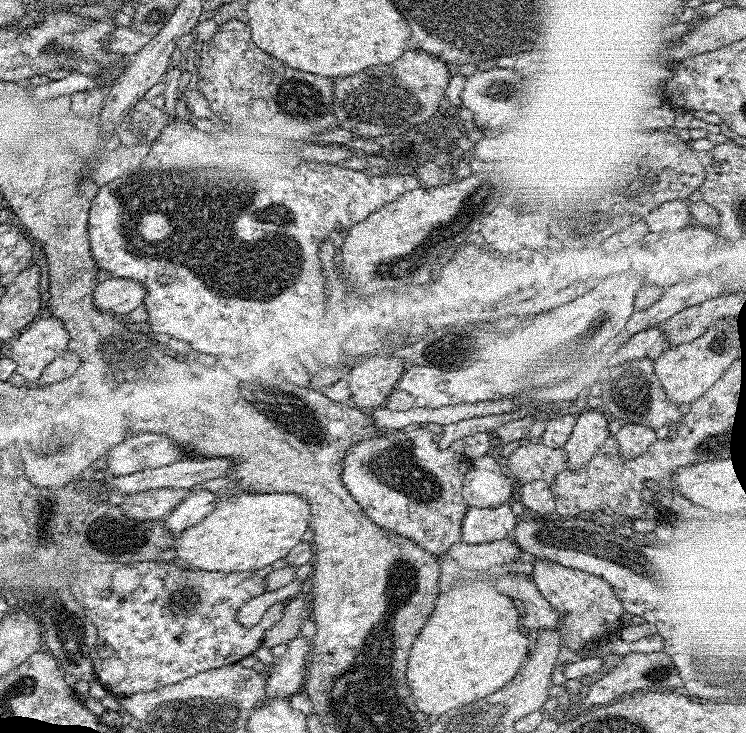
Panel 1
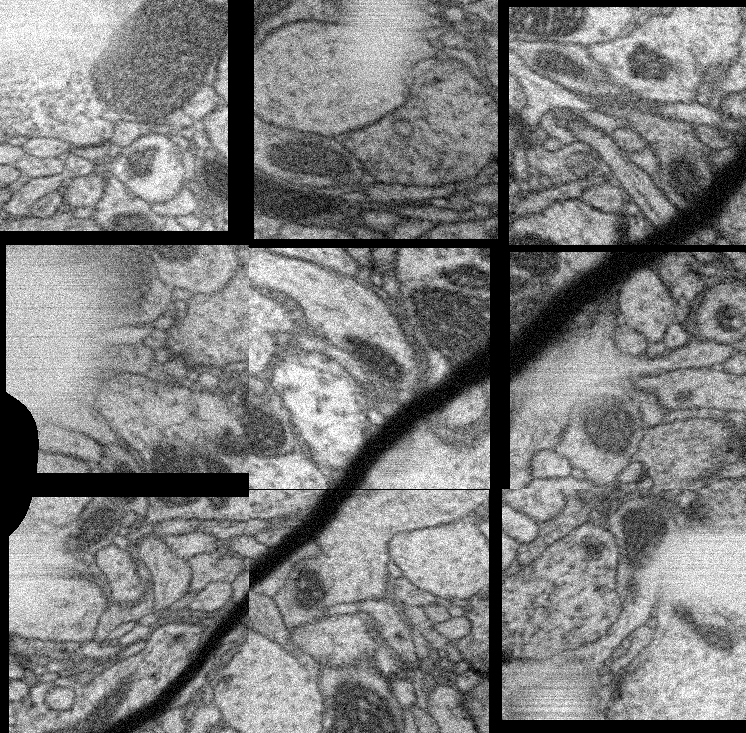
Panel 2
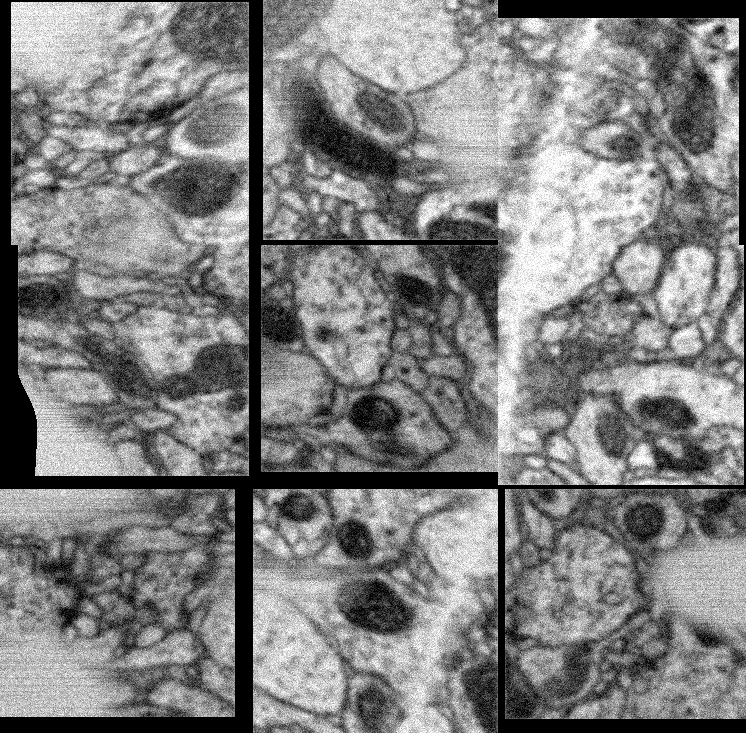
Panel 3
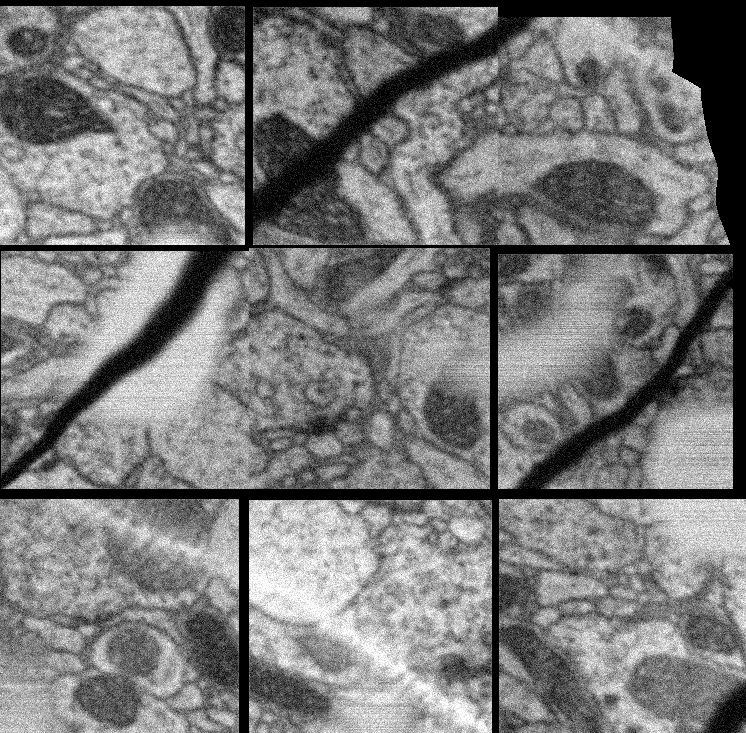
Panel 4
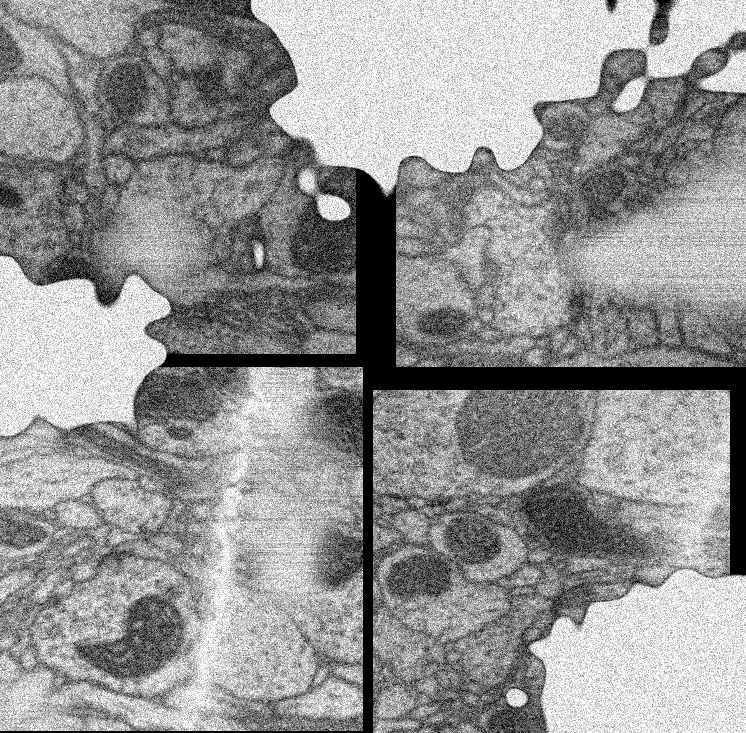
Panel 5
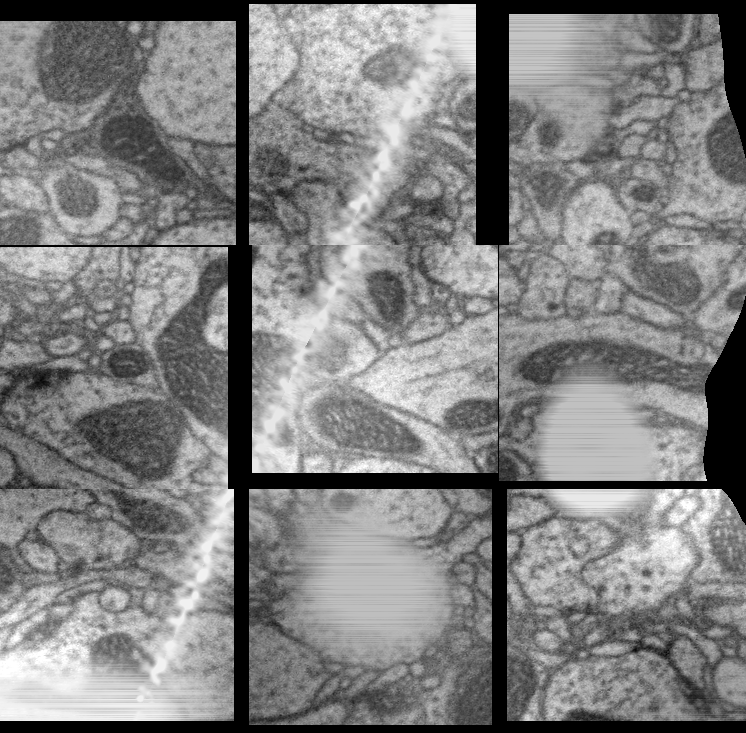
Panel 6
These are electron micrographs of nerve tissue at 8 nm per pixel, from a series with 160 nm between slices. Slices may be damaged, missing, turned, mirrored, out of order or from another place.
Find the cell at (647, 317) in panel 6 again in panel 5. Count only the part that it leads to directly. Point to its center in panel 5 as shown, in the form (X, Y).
(698, 332)

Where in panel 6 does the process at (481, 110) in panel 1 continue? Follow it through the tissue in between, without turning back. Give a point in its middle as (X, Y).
(84, 204)

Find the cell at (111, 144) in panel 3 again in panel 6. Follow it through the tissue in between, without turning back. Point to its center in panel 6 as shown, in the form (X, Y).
(18, 191)

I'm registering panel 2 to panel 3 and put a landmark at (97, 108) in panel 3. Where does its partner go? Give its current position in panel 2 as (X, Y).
(45, 137)

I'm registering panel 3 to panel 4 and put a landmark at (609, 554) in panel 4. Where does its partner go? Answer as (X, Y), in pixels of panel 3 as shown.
(171, 262)

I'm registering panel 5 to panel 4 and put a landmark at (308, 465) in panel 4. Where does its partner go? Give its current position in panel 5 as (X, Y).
(184, 299)

